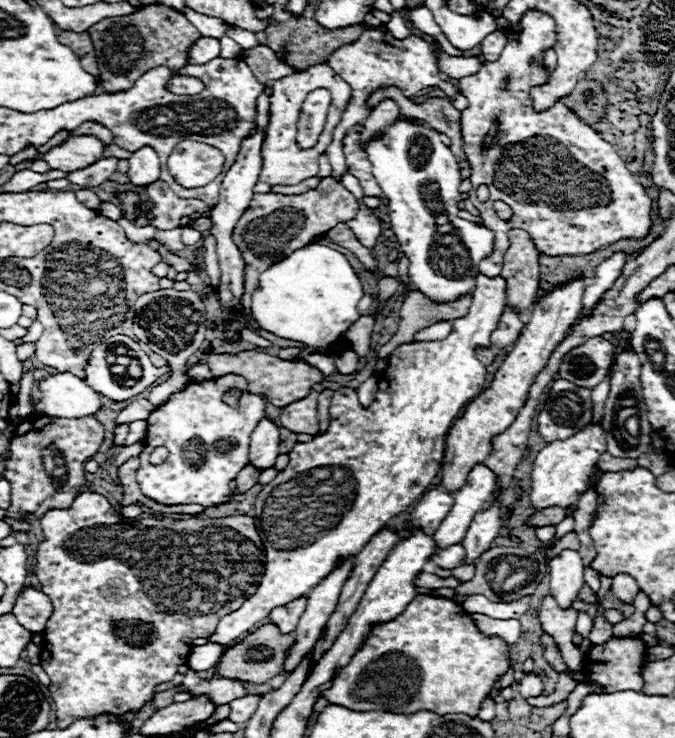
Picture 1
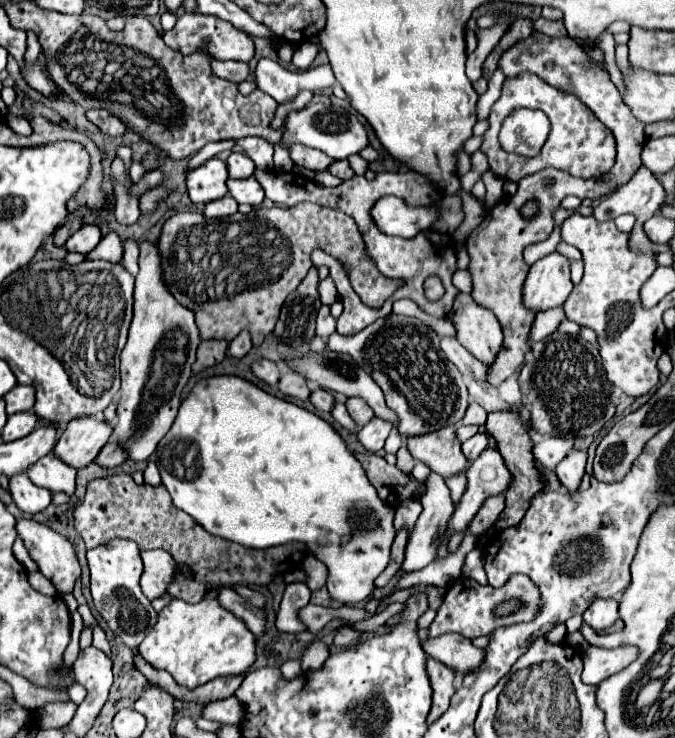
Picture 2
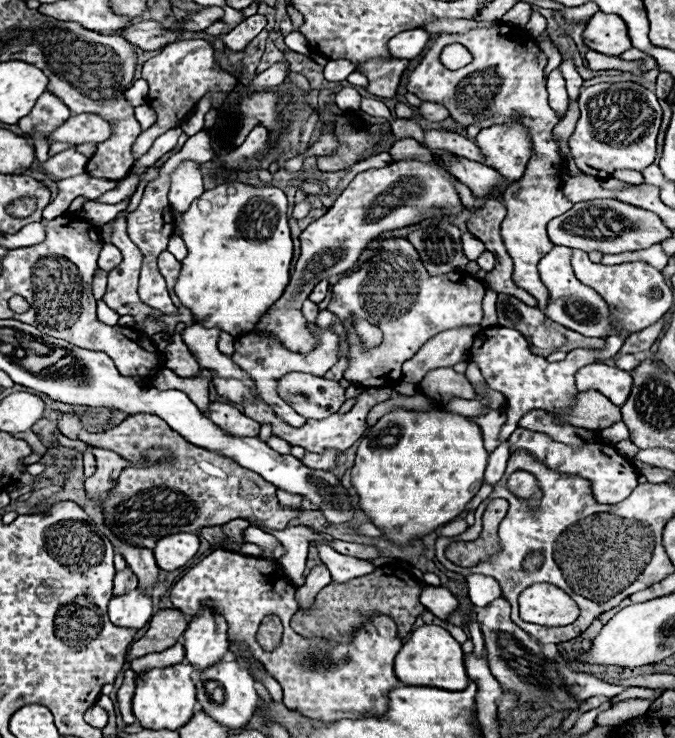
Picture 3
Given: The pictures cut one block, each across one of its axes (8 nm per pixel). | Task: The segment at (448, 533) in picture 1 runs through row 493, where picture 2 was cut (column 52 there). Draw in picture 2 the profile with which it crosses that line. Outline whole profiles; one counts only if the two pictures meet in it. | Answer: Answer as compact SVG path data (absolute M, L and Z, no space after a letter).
M48 454L40 458L30 470L28 476L34 484L50 490L50 492L64 492L72 496L76 492L76 470L62 460L58 460L54 454Z

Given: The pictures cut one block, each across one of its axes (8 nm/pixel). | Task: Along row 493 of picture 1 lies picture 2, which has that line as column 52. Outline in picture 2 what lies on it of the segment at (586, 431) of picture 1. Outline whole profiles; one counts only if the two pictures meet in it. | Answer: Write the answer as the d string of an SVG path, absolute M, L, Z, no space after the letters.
M18 520L16 522L16 530L18 536L24 540L28 554L32 556L32 560L38 566L38 572L44 574L56 588L58 596L70 594L74 590L76 580L80 578L80 564L78 564L78 556L76 556L76 548L72 546L72 542L68 542L64 536L60 536L58 532L50 530L44 524L38 524L34 520Z

